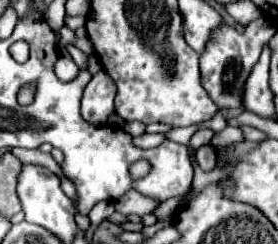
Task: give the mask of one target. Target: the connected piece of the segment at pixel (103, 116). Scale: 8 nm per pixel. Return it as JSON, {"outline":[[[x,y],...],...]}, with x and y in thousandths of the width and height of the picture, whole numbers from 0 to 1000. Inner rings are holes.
{"outline":[[[356,291],[320,348],[306,357],[299,406],[291,406],[291,447],[299,480],[320,504],[385,504],[385,480],[406,463],[406,406],[414,406],[414,340],[378,307],[378,291]]]}

